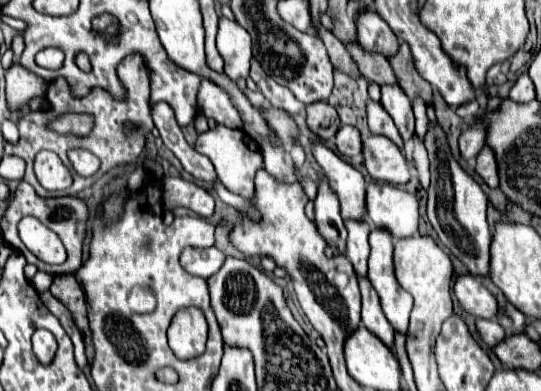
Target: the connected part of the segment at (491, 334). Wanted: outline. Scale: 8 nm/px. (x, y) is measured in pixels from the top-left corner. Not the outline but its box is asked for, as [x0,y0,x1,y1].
[476,318,506,346]

